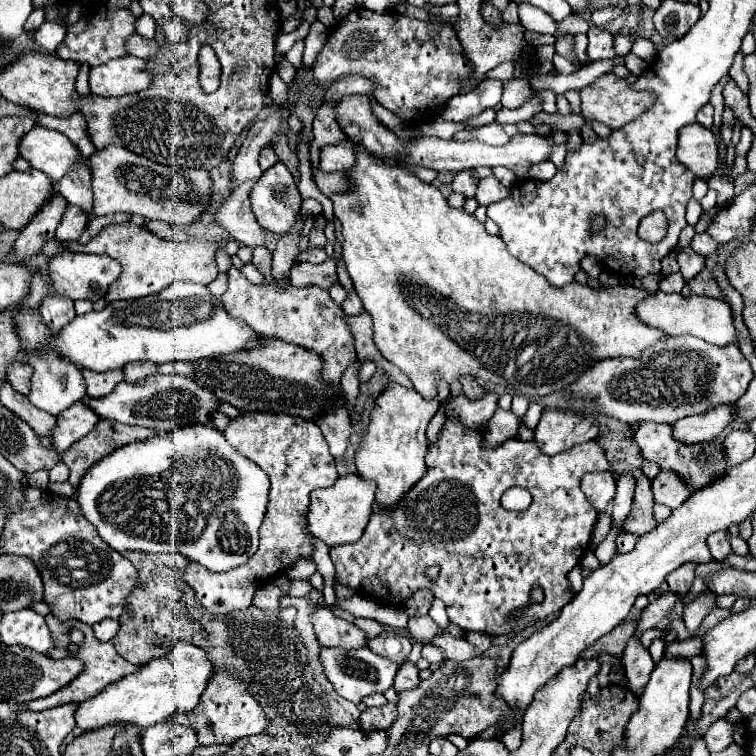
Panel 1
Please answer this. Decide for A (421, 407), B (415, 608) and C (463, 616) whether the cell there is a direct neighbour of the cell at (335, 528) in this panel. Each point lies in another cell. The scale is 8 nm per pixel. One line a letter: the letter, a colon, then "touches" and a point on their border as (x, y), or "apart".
A: touches (373, 481)
B: apart
C: touches (362, 533)

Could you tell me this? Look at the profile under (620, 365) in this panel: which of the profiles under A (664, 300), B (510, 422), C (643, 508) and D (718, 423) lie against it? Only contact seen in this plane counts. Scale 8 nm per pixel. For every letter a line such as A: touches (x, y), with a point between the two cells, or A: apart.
A: touches (702, 339)
B: apart
C: apart
D: touches (702, 413)

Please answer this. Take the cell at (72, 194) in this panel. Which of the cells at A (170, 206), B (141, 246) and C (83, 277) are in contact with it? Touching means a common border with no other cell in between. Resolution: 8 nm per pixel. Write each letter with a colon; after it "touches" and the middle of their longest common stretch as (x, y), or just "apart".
A: touches (91, 187)
B: apart
C: apart

